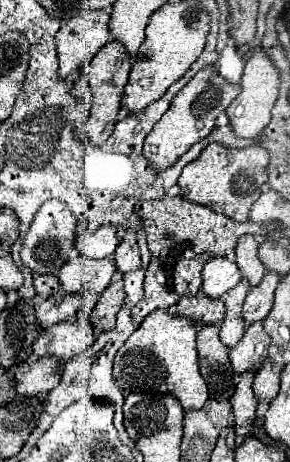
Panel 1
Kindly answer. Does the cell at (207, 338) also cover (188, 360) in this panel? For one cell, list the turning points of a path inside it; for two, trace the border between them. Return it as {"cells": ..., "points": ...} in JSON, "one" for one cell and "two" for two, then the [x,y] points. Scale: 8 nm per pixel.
{"cells":"two","points":[[198,327],[197,350],[199,355],[200,371],[202,377],[206,380],[207,383],[209,389],[209,398]]}

